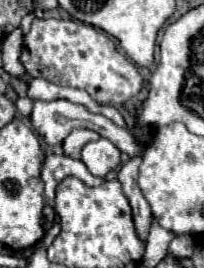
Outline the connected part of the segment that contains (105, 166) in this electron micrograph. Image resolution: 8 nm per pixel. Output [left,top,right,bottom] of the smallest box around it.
[81,139,121,175]

